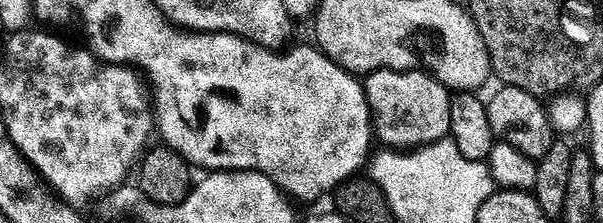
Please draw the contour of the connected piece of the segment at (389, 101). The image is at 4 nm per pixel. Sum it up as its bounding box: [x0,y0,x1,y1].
[362,68,452,150]

